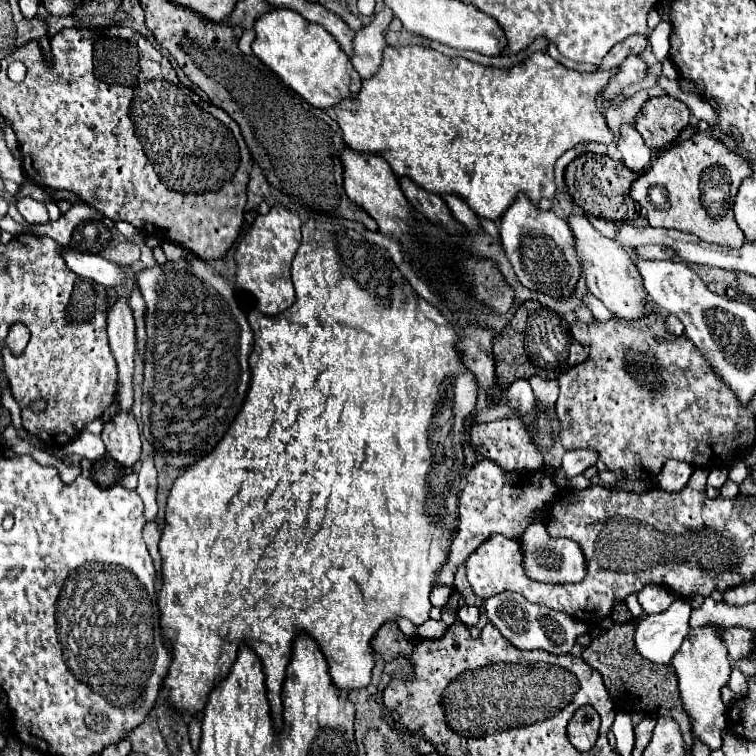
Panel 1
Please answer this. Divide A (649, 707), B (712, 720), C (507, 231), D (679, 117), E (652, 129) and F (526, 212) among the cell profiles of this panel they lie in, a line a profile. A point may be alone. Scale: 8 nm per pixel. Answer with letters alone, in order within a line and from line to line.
A
B
C F
D E

